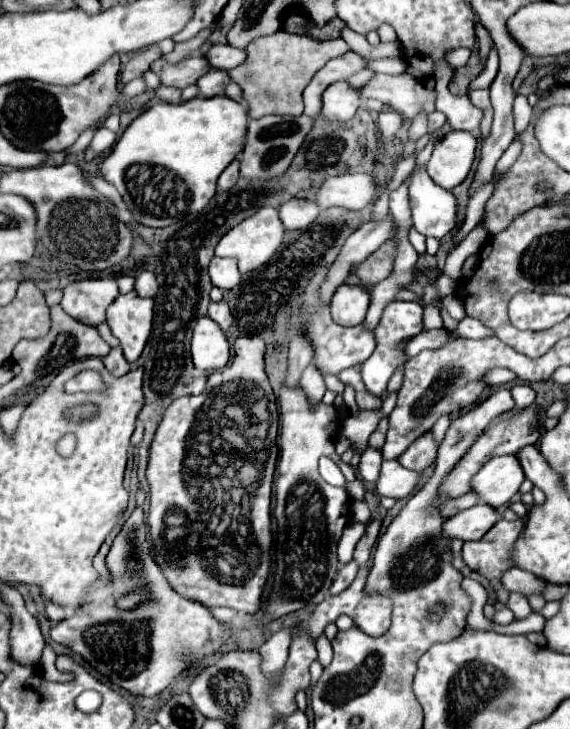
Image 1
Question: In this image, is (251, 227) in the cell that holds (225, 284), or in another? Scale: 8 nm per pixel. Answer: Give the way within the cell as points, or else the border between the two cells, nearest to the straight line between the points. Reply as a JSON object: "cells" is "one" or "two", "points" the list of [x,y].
{"cells":"two","points":[[215,255],[219,257],[235,258],[240,272]]}

